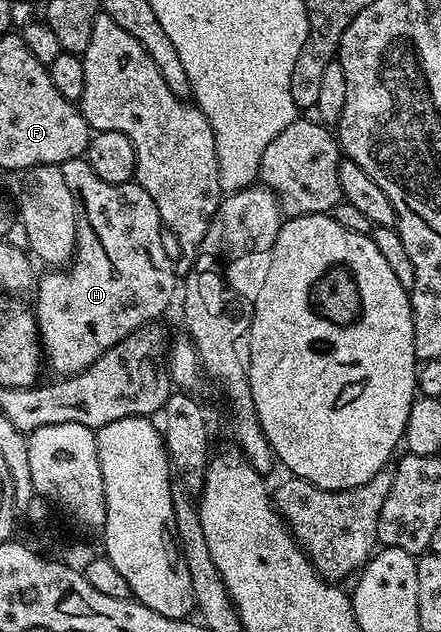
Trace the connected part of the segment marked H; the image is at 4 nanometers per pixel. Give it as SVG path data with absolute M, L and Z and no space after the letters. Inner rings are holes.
M84 158L65 160L60 167L64 182L68 185L68 190L72 190L72 198L78 207L78 242L69 265L70 272L46 270L43 276L41 273L36 284L36 319L40 343L48 357L48 368L59 372L59 377L69 378L75 372L82 372L92 366L96 358L100 358L112 346L121 344L128 334L159 319L158 315L169 306L170 299L174 296L174 264L162 241L164 225L160 210L156 210L156 202L152 202L148 190L144 190L137 182L104 182L104 178L96 178L96 173Z

